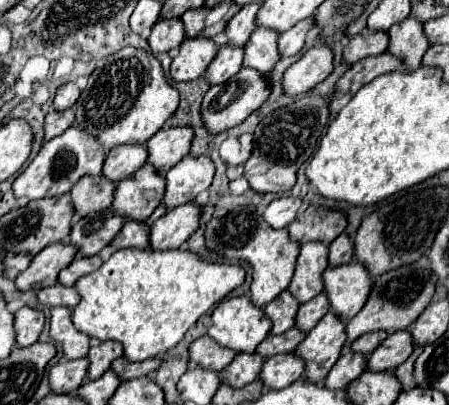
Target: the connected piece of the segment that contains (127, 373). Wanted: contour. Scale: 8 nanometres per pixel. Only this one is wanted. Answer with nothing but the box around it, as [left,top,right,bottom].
[111,358,161,380]

